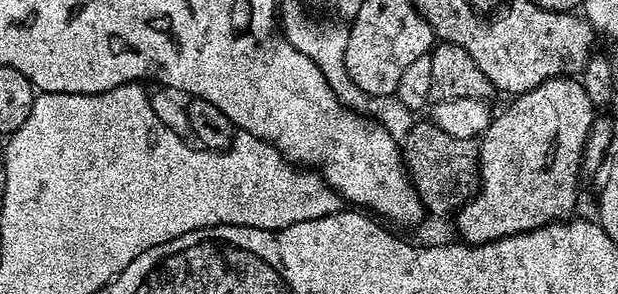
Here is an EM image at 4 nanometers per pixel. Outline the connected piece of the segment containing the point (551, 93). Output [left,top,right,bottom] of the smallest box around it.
[457,77,596,246]

